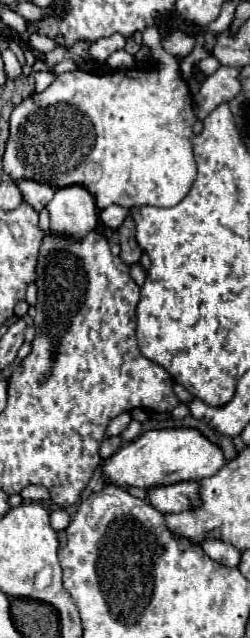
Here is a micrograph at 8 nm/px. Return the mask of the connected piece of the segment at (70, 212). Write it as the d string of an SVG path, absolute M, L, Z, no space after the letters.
M82 186L58 188L46 210L50 214L50 234L78 240L98 226L94 198Z

